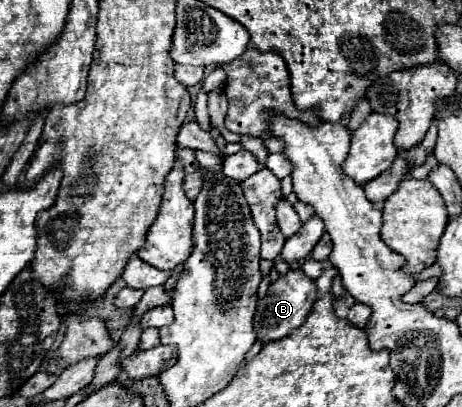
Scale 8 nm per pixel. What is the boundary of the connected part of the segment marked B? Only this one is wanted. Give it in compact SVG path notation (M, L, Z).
M291 270L285 278L279 278L277 282L273 282L269 286L267 296L257 306L257 324L255 324L257 338L263 344L285 338L291 330L295 330L297 326L303 324L303 320L307 318L307 312L311 312L311 306L315 300L317 300L315 282L309 280L301 270Z

